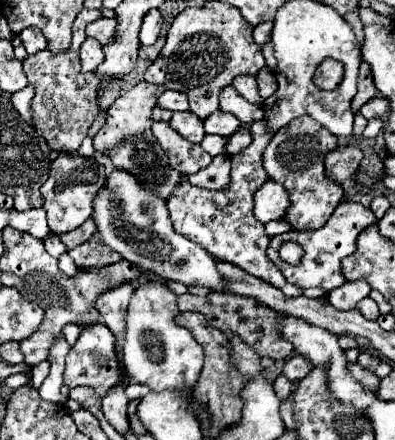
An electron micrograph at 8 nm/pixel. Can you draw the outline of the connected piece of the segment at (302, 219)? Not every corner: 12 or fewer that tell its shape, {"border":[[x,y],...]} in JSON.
{"border":[[302,115],[272,137],[266,173],[286,185],[286,221],[322,227],[344,197],[324,171],[338,139]]}

